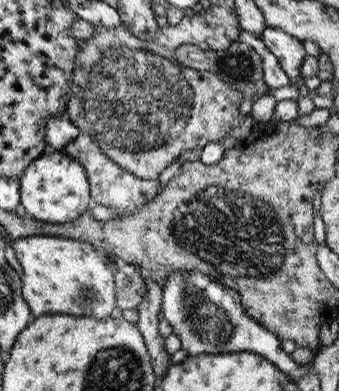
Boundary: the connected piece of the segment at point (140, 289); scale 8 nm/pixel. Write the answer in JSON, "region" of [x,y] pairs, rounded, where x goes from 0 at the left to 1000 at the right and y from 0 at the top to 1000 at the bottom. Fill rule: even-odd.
{"region":[[[354,673],[336,706],[345,783],[360,795],[404,790],[434,752],[434,716],[422,701],[383,673]]]}

